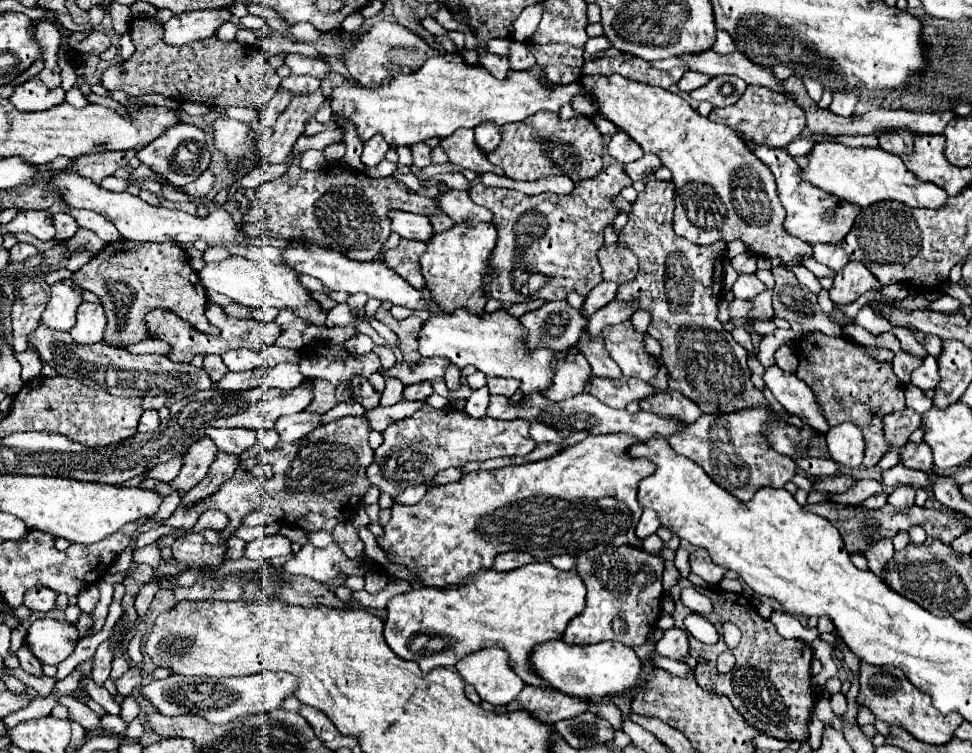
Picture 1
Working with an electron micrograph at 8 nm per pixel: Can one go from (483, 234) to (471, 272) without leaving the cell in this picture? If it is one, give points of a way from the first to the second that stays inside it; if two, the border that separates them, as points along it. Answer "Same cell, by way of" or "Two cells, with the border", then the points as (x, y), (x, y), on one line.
Same cell, by way of (473, 253)

